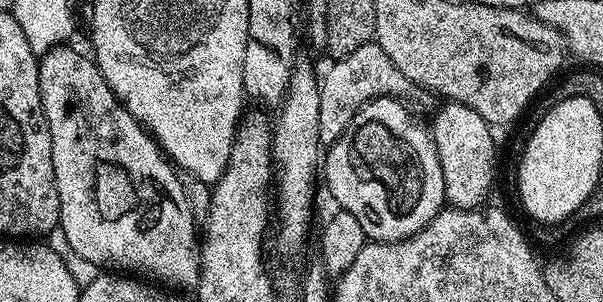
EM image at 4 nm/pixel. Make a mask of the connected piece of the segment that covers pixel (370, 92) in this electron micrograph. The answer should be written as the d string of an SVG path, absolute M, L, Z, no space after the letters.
M377 43L360 46L353 50L345 58L331 62L327 73L322 73L319 82L319 97L321 107L317 117L317 130L319 131L319 143L323 146L330 146L341 138L341 134L353 122L353 118L363 105L371 100L378 100L380 96L394 96L396 98L407 98L413 92L413 85L393 62L389 62L389 54L381 50Z

